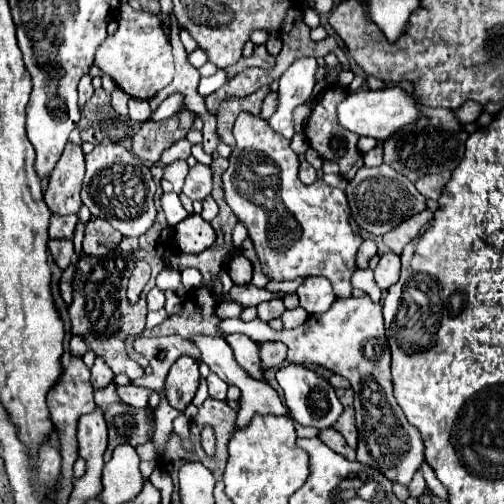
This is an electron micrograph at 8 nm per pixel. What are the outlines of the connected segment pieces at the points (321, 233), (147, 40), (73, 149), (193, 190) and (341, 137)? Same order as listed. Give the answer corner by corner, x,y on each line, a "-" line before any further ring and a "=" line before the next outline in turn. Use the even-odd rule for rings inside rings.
240,113
234,123
234,139
236,145
228,157
230,165
222,175
226,203
232,207
234,215
246,223
250,239
254,241
256,253
262,263
262,271
272,281
290,281
308,275
320,275
332,281
335,295
342,298
352,296
352,273
356,271
356,253
362,243
362,237
356,235
350,227
350,207
346,193
338,187
326,185
318,179
312,185
304,185
298,179
298,155
290,149
290,141
280,137
266,119
258,115
=
124,3
118,13
118,23
118,31
114,35
108,35
106,41
98,47
94,65
100,67
102,73
112,77
124,93
128,93
134,99
148,101
174,77
172,47
162,31
162,19
152,13
134,11
130,5
=
66,143
62,157
50,173
48,189
44,191
44,201
48,203
52,213
70,215
78,213
80,189
84,179
84,153
80,145
=
196,163
194,167
190,167
182,191
192,201
206,199
210,195
210,191
212,191
212,171
210,171
210,167
202,165
202,163
=
338,83
334,85
328,85
324,89
324,93
316,99
316,105
312,109
312,115
308,117
306,121
306,127
304,127
304,133
308,137
308,143
312,145
312,149
322,157
322,159
328,159
328,161
336,161
340,165
340,175
344,179
352,179
356,175
356,171
362,167
362,153
358,151
356,143
358,143
358,135
352,133
352,131
344,131
336,119
336,107
340,101
344,101
348,95
348,91
344,87
340,87

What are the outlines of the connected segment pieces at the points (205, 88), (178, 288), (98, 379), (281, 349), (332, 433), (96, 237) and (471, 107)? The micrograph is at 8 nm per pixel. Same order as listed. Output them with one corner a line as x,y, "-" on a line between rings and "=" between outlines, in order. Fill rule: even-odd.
220,69
218,73
214,73
212,77
202,77
200,85
198,85
198,93
202,97
206,97
208,93
214,93
216,89
220,89
226,83
226,73
=
172,267
162,269
162,273
156,277
156,287
162,291
172,291
178,297
186,295
186,289
182,287
182,281
180,281
180,271
172,269
=
98,357
96,361
94,361
94,365
92,365
92,385
94,385
94,389
100,389
100,387
106,387
110,381
112,381
112,377
114,377
114,373
112,373
112,369
=
268,341
260,345
260,359
262,359
262,367
272,369
284,363
286,359
286,345
280,341
=
328,427
328,429
320,431
320,433
318,433
318,437
320,437
320,439
322,439
322,441
332,449
332,451
336,451
336,453
344,455
344,457
346,457
346,459
350,459
350,461
354,461
354,459
356,459
356,451
348,447
348,443
344,441
344,437
342,437
336,429
=
90,219
86,225
86,235
82,241
84,253
88,257
104,257
108,251
116,249
122,241
120,231
116,231
104,219
=
468,101
468,103
464,103
458,111
456,111
456,115
458,115
458,119
460,119
460,123
474,123
478,117
480,117
480,113
484,111
484,105
480,105
480,103
472,103
472,101

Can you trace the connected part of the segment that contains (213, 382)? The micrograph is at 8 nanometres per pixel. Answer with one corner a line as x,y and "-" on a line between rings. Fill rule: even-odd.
208,375
208,395
212,399
220,399
224,401
226,399
226,383
222,379
214,379
214,375

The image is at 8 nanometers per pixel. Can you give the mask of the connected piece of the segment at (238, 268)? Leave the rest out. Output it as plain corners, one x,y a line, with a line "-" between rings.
232,255
228,261
228,273
234,283
244,285
252,279
252,263
244,255

